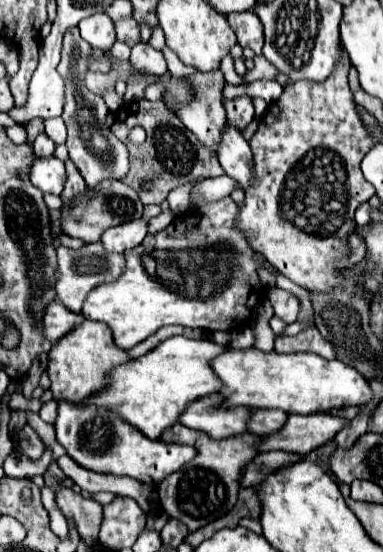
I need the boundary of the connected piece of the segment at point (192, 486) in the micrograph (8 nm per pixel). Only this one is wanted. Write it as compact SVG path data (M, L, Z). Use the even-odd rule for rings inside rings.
M174 424L174 426L166 428L166 432L162 432L160 440L168 442L168 444L188 444L188 446L196 448L196 452L198 452L196 458L188 466L166 476L164 482L160 482L156 486L158 494L160 494L160 506L164 508L164 512L170 518L176 518L182 524L186 524L186 528L190 532L196 532L198 528L206 526L208 522L214 522L216 518L224 516L236 504L238 490L240 490L238 488L240 470L254 454L258 454L256 442L260 438L250 432L244 432L238 436L214 440L214 438L206 436L204 432L186 428L182 424Z

